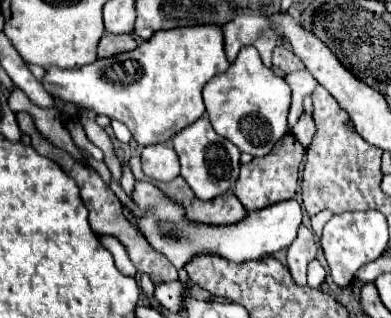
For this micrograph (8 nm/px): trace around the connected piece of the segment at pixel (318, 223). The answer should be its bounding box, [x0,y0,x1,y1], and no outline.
[311,210,333,242]

